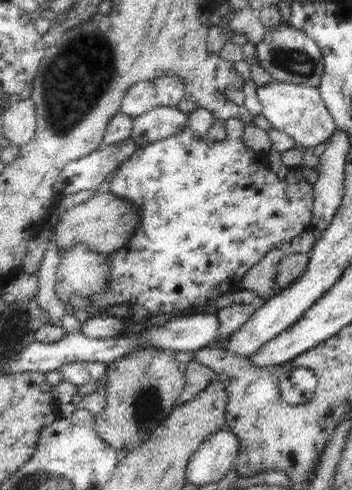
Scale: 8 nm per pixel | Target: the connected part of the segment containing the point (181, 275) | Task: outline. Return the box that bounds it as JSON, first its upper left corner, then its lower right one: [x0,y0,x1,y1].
[72,108,314,324]

